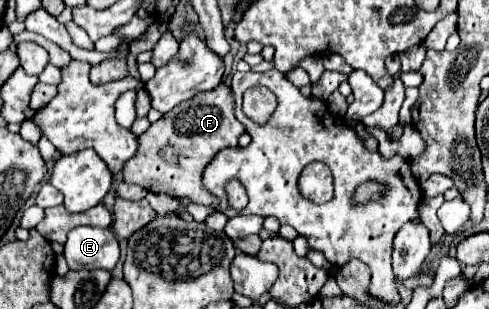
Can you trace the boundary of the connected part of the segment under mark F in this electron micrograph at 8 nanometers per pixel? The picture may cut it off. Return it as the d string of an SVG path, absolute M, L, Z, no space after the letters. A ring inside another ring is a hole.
M221 83L217 89L211 89L209 93L197 93L197 97L183 101L167 115L163 115L159 121L151 123L151 127L137 137L139 141L137 153L123 165L123 177L129 179L129 183L141 185L151 193L189 197L199 205L213 205L215 203L213 197L205 193L205 189L201 187L203 169L221 149L235 147L237 139L243 133L245 133L243 125L235 119L233 91L229 89L229 85ZM165 143L171 143L179 149L179 157L175 163L165 163L159 157L159 149Z

